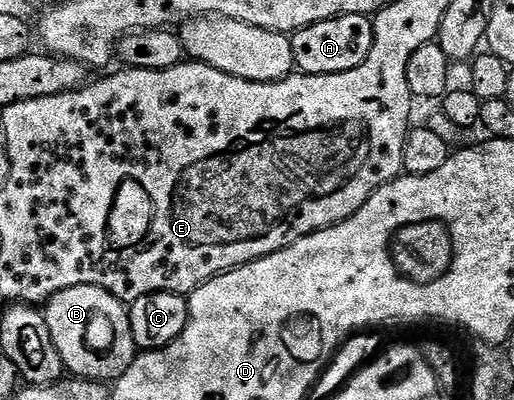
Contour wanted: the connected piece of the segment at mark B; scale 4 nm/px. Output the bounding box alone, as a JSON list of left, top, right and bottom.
[43,286,139,384]

